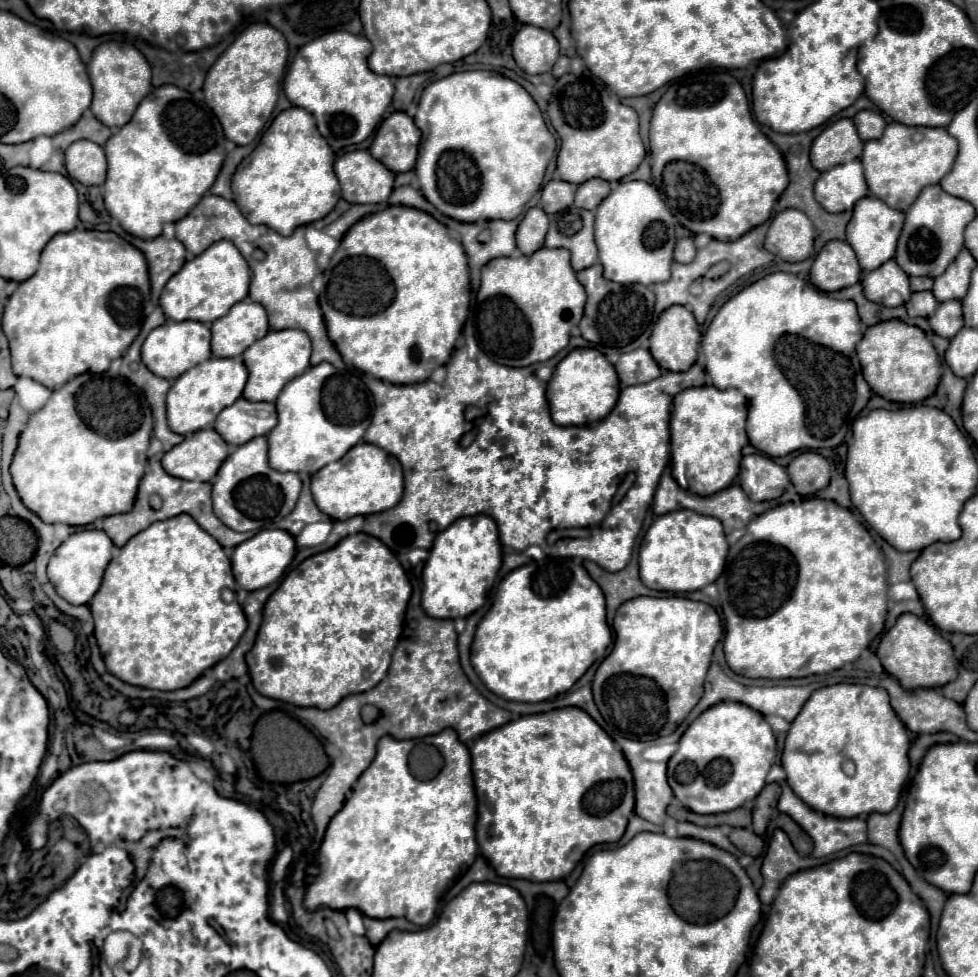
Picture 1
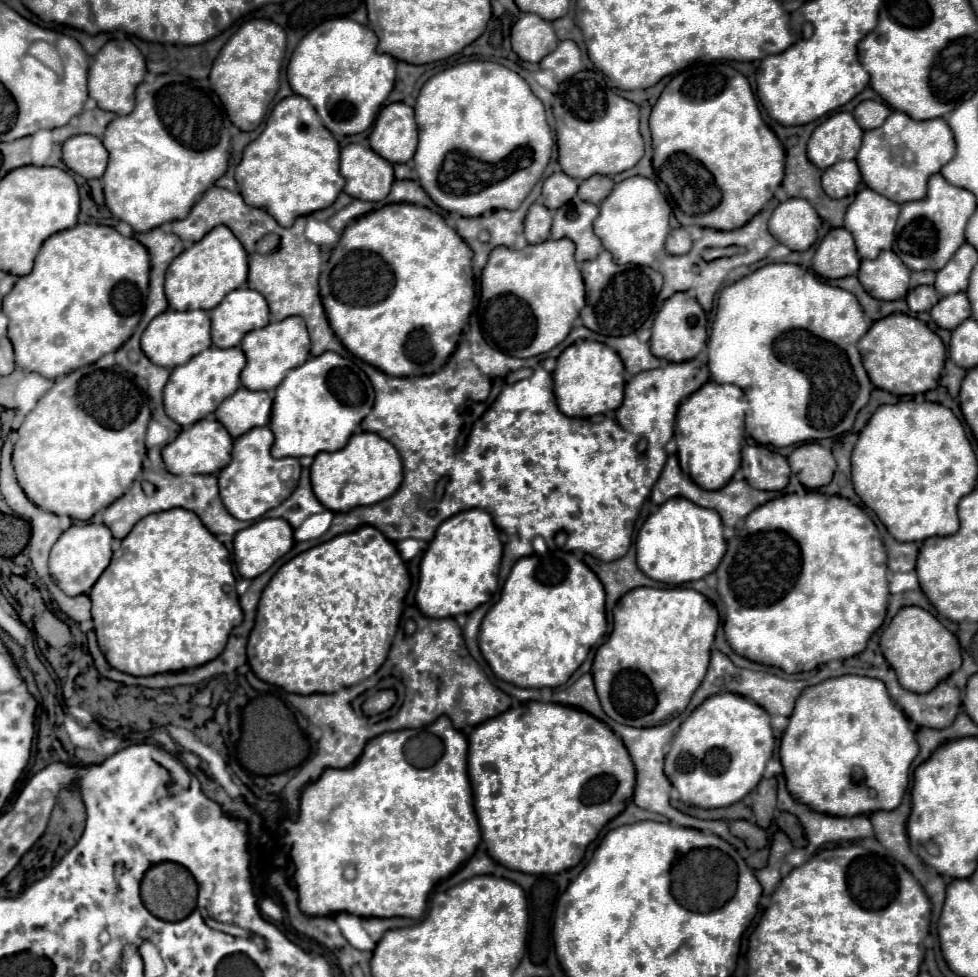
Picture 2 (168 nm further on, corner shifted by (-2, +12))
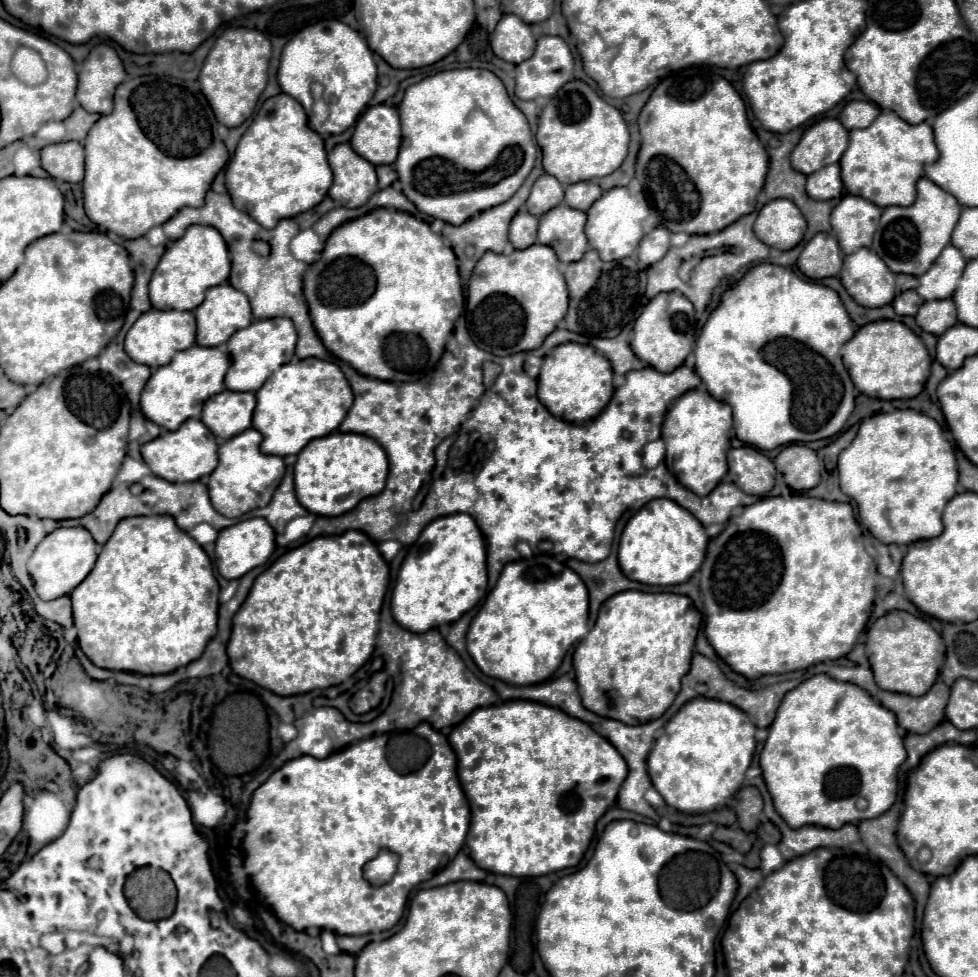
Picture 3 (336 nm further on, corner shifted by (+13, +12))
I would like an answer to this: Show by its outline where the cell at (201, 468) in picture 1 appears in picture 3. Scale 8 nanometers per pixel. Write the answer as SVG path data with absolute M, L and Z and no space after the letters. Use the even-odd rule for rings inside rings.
M190 418L178 430L164 432L162 436L146 442L140 452L144 462L150 466L152 474L156 474L158 478L164 478L168 482L192 482L208 476L216 468L218 464L216 450L218 442L212 436L212 432L208 432L208 428L204 428L200 420Z

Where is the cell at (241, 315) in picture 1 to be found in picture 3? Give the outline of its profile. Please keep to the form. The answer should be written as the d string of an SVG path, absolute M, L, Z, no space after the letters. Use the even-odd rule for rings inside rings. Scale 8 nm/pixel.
M228 282L208 288L206 300L194 310L194 316L198 324L196 342L200 346L226 344L234 332L252 324L248 298Z

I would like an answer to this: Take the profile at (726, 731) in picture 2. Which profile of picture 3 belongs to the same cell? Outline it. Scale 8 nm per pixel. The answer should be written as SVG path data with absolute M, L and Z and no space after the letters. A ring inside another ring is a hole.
M704 696L686 702L664 726L664 734L648 756L648 774L654 788L668 806L680 812L714 810L724 798L740 790L756 748L754 732L756 726L748 714L734 704Z

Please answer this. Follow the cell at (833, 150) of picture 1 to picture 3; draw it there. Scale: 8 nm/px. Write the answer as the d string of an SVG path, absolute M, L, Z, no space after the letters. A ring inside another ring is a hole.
M836 118L814 122L790 154L792 166L802 174L812 174L822 166L834 164L848 146L848 130Z

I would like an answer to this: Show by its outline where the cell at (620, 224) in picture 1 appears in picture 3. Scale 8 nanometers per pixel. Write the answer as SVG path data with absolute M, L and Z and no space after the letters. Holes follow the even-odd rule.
M616 186L606 190L592 208L588 208L588 222L586 222L586 236L590 248L594 248L602 260L622 260L636 252L644 228L642 222L650 214L650 204L642 192L630 192L626 186Z

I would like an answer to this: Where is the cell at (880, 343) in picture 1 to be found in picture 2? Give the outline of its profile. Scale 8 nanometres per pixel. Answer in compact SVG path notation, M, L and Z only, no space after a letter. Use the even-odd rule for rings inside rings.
M891 314L877 320L859 340L859 352L871 382L897 396L915 396L937 388L945 364L945 346L941 338L931 332L925 322L907 314Z

